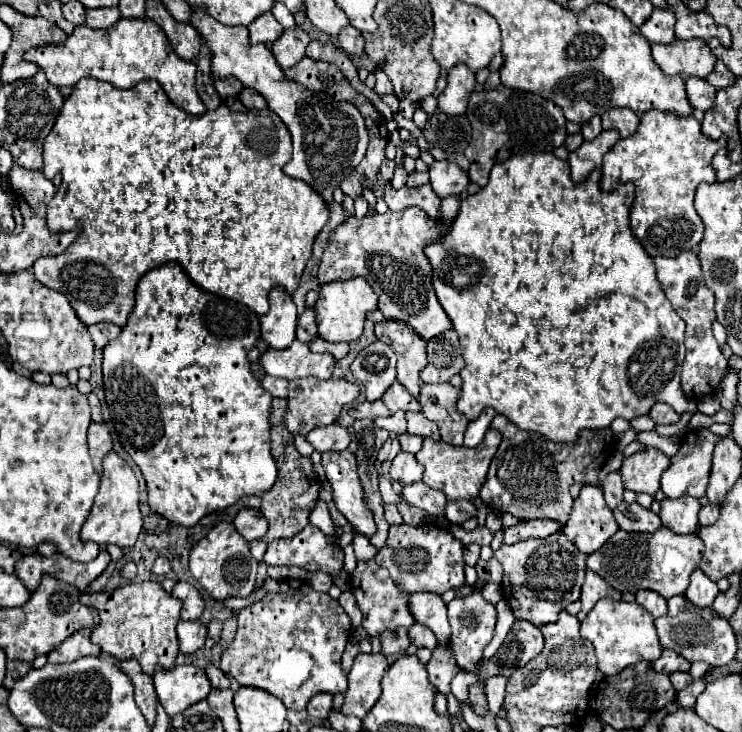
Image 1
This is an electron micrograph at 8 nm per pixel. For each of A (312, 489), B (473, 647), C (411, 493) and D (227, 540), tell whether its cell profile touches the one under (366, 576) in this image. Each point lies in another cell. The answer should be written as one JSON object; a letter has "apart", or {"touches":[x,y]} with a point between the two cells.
{"A":"apart","B":"apart","C":"apart","D":"apart"}

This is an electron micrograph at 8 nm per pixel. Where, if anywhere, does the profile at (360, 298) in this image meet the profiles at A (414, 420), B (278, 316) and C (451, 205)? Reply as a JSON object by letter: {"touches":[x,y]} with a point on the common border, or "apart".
{"A":"apart","B":"apart","C":"apart"}

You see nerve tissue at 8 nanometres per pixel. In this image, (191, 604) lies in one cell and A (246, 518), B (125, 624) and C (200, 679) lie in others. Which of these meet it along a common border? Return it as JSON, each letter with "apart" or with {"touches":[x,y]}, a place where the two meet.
{"A":"apart","B":{"touches":[180,602]},"C":"apart"}

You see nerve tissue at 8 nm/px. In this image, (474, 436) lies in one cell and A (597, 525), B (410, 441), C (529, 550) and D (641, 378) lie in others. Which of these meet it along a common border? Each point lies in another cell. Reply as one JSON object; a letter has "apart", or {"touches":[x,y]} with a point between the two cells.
{"A":"apart","B":"apart","C":"apart","D":{"touches":[482,411]}}

